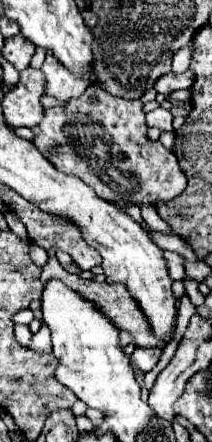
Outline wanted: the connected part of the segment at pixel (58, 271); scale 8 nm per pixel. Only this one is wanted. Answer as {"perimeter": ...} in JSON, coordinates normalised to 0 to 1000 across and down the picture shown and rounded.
{"perimeter":[[[241,579],[212,602],[203,602],[203,620],[193,620],[193,638],[222,643],[241,629],[278,629],[288,638],[307,638],[316,647],[335,647],[344,656],[363,656],[382,670],[401,670],[410,679],[439,679],[467,688],[467,697],[505,710],[505,719],[524,719],[542,729],[542,738],[561,747],[599,747],[646,783],[722,783],[722,787],[778,787],[797,774],[759,774],[750,765],[722,765],[722,756],[703,756],[703,733],[684,729],[684,710],[665,710],[665,697],[646,692],[646,683],[627,683],[627,670],[608,665],[608,656],[590,656],[590,643],[514,643],[514,638],[448,638],[448,633],[401,633],[382,624],[325,620],[297,611],[297,602],[269,593],[259,579]]]}

